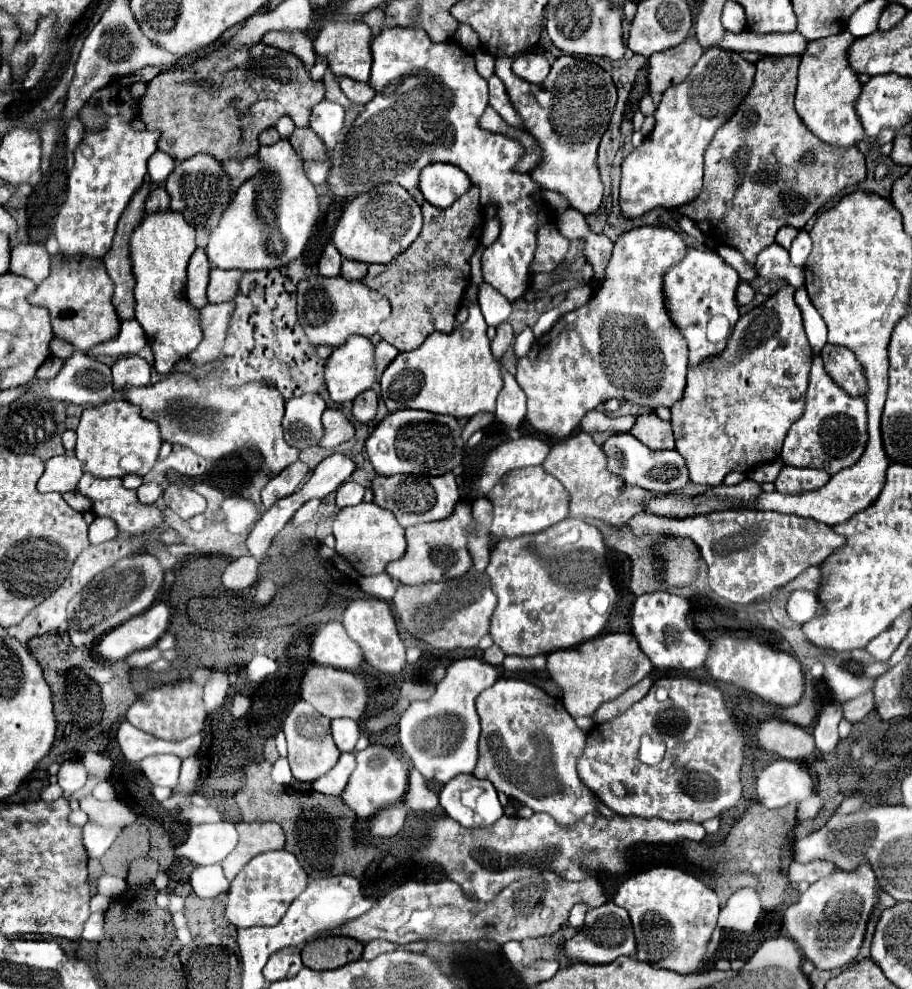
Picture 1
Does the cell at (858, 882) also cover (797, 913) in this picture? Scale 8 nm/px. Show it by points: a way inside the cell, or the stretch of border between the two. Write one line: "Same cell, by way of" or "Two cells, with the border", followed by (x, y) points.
Same cell, by way of (818, 901)

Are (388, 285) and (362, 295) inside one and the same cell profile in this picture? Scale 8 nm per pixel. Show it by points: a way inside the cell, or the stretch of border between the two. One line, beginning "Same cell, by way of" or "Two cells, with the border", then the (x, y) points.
Two cells, with the border (363, 280), (367, 287), (387, 297), (391, 304), (391, 314), (388, 319), (385, 319), (379, 325), (378, 333)

